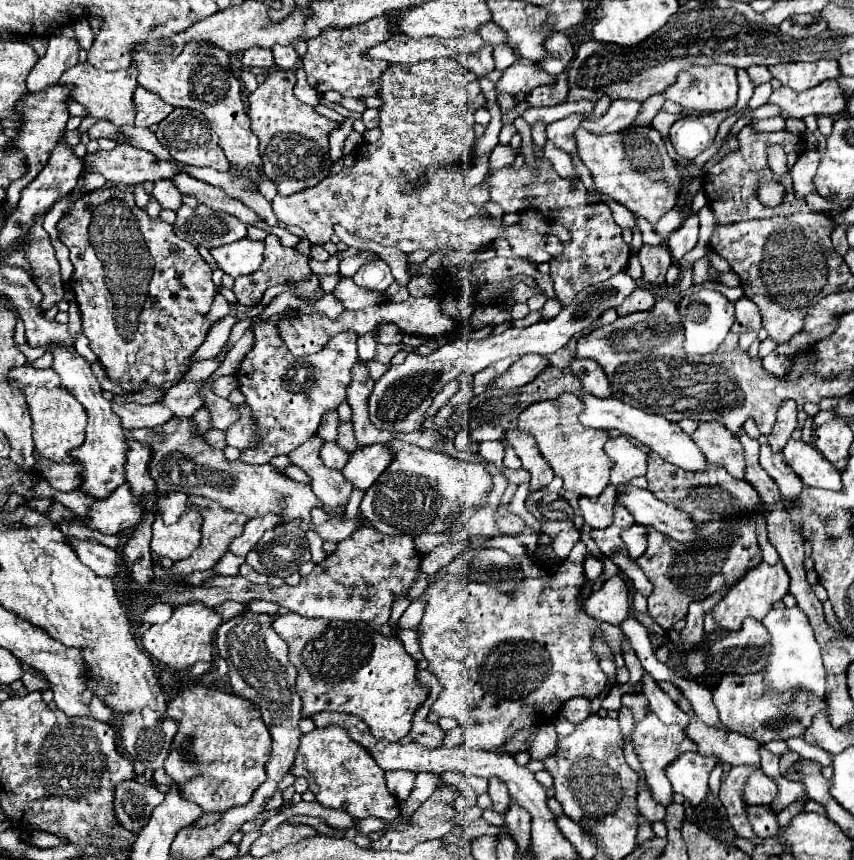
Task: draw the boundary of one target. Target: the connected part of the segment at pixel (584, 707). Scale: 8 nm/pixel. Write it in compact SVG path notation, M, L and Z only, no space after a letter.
M574 697L572 701L566 701L564 707L562 707L562 715L578 725L580 721L584 721L584 717L590 715L590 701L584 701L584 697Z

